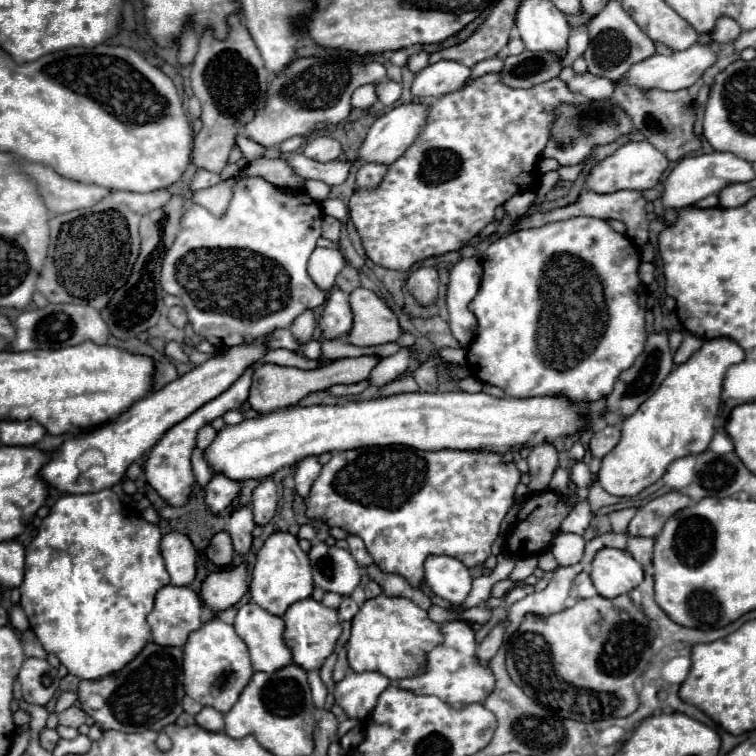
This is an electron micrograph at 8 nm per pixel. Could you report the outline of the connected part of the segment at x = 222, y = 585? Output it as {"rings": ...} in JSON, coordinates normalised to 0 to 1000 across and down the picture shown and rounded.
{"rings":[[[317,746],[315,751],[304,749],[304,754],[283,757],[267,772],[270,799],[283,810],[294,810],[310,802],[325,783],[328,783],[328,772],[325,772],[323,746]]]}

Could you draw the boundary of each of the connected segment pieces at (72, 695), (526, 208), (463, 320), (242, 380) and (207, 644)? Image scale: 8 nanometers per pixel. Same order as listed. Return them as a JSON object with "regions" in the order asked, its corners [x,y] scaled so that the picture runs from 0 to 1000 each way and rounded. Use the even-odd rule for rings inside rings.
{"regions":[[[[82,915],[82,918],[77,921],[77,929],[74,929],[74,944],[79,944],[82,939],[87,939],[87,937],[98,934],[98,929],[101,929],[101,926],[103,926],[101,915]]],[[[693,254],[693,257],[683,257],[677,259],[669,270],[667,278],[675,288],[690,288],[701,280],[701,275],[709,270],[709,257],[706,254]]],[[[614,341],[595,357],[590,402],[595,413],[595,437],[611,460],[619,460],[630,442],[630,415],[622,410],[627,389],[638,373],[638,349],[630,341]]],[[[333,487],[325,489],[299,519],[294,519],[288,526],[278,529],[275,534],[270,534],[267,540],[262,540],[259,545],[254,545],[249,553],[243,553],[241,558],[235,558],[233,563],[228,563],[225,569],[217,571],[217,577],[206,585],[206,590],[201,595],[196,595],[193,606],[190,606],[190,630],[193,638],[217,659],[220,667],[225,669],[246,669],[254,656],[257,656],[257,622],[254,622],[254,595],[259,593],[259,577],[265,571],[267,563],[278,561],[280,556],[296,550],[302,542],[312,542],[317,540],[325,529],[328,529],[328,513],[331,513],[331,500],[333,500]]],[[[280,815],[257,833],[257,839],[251,839],[243,854],[243,913],[254,926],[299,944],[328,907],[333,892],[336,884],[331,878],[328,857],[310,836],[310,828],[296,825],[288,815]]]]}

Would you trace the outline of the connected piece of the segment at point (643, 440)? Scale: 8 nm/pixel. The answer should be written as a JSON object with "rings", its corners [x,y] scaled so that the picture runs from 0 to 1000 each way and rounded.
{"rings":[[[937,450],[929,455],[929,460],[905,481],[892,484],[892,489],[881,497],[876,511],[823,561],[823,579],[815,587],[810,598],[804,598],[796,606],[796,619],[791,624],[794,643],[812,656],[841,656],[860,640],[876,632],[881,624],[881,616],[886,611],[905,606],[907,601],[929,601],[937,595],[939,582],[944,577],[944,556],[952,540],[952,524],[955,524],[955,500],[960,497],[960,489],[976,479],[984,476],[984,463],[968,452],[968,450]]]}

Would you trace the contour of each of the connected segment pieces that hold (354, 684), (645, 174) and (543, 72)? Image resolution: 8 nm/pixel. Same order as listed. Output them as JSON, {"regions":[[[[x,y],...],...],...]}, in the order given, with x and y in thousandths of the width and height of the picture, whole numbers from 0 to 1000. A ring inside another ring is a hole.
{"regions":[[[[463,889],[444,905],[442,923],[460,950],[481,952],[495,939],[495,929],[500,929],[511,907],[516,907],[516,899],[500,889]]],[[[831,188],[820,193],[810,206],[791,214],[783,222],[783,230],[775,238],[775,246],[791,257],[807,257],[817,251],[860,251],[868,249],[878,225],[884,222],[884,212],[876,201],[870,201],[857,188]]],[[[690,69],[685,74],[664,71],[667,74],[667,90],[664,90],[664,106],[667,111],[677,116],[701,116],[706,111],[717,111],[728,103],[735,103],[743,93],[741,77],[725,71],[725,69]]]]}

